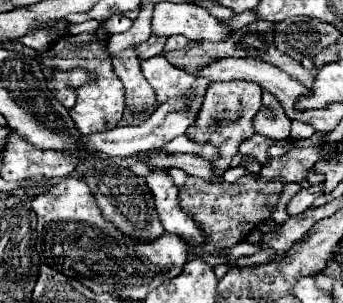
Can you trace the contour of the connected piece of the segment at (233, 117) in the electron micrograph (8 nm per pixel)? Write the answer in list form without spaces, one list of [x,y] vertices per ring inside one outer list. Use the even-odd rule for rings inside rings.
[[[247,81],[211,83],[211,87],[207,89],[207,95],[205,95],[205,101],[201,105],[199,117],[197,117],[193,129],[187,129],[185,135],[195,143],[211,143],[213,147],[217,147],[221,159],[211,161],[213,173],[217,177],[221,177],[229,169],[229,161],[237,153],[239,143],[255,133],[253,131],[253,117],[261,109],[261,91],[263,89],[257,83],[247,83]],[[211,119],[223,119],[223,127],[219,127],[219,131],[211,131]]]

